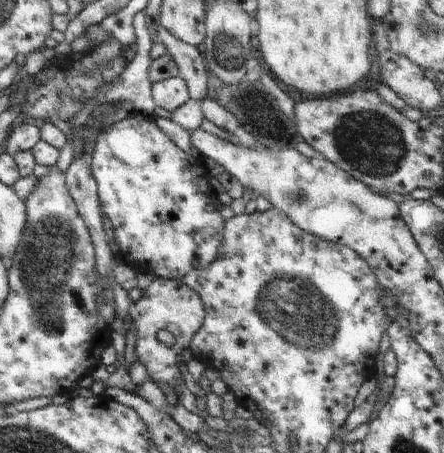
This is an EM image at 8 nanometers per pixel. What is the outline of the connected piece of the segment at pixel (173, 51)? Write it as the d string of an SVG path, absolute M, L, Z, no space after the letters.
M160 25L154 29L154 35L156 35L154 43L162 43L166 47L166 53L174 59L180 71L180 77L186 81L188 97L196 103L202 103L202 99L206 97L206 73L208 71L204 67L204 59L200 57L198 49L194 45L178 41Z

